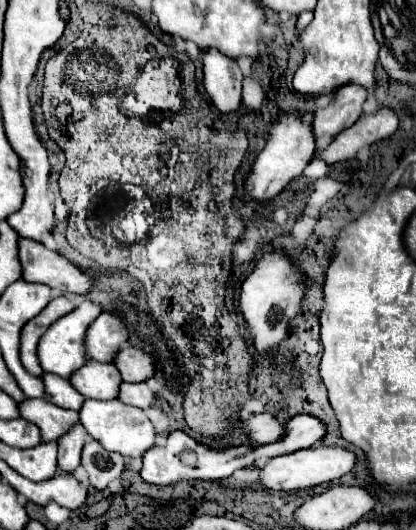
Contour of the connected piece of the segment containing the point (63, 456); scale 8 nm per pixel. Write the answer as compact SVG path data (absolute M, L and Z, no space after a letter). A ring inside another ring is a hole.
M76 424L74 430L70 430L66 436L60 438L58 442L58 470L72 474L80 466L80 452L86 442L88 434L86 430Z

